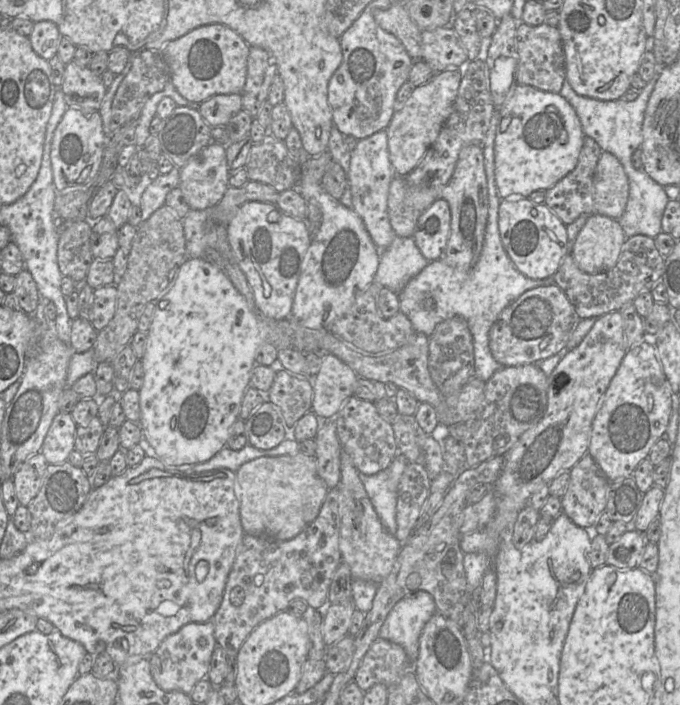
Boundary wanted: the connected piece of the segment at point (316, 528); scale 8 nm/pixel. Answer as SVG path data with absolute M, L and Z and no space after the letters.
M336 487L329 490L316 519L293 539L276 541L244 534L226 582L222 602L212 619L215 639L225 652L226 663L227 657L238 655L241 645L255 627L277 613L287 611L291 601L303 599L311 609L324 610L328 604L333 575L342 562L340 527L340 490Z

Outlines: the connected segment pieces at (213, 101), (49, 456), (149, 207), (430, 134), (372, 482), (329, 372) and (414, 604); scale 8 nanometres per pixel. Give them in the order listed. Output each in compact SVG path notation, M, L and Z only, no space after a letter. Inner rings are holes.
M218 94L203 101L198 111L210 127L225 126L242 106L241 94Z
M58 413L55 416L40 451L48 464L68 461L75 449L77 427L71 413Z
M174 168L167 174L160 174L144 190L141 195L135 196L141 209L142 222L146 221L156 210L165 205L167 194L179 186L180 168Z
M459 68L436 73L427 83L415 87L405 105L394 112L386 132L390 162L396 176L405 177L412 172L437 139L452 113L462 76L463 69Z
M387 469L373 475L360 474L361 482L384 528L396 534L396 505L398 492L388 488Z
M322 353L321 368L312 379L313 413L333 420L343 404L354 395L358 375L345 362L333 354Z
M417 591L393 606L380 628L379 637L402 646L414 665L421 631L435 612L433 597L426 591Z

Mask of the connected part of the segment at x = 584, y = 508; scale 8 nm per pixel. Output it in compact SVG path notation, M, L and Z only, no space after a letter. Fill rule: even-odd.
M586 453L570 470L568 488L561 497L562 512L577 526L590 530L606 512L610 483Z

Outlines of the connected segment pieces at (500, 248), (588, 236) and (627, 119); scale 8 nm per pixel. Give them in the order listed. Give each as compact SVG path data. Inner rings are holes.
M496 110L489 128L487 130L485 139L483 141L482 144L482 149L483 149L483 156L484 156L484 168L485 168L485 173L486 173L486 179L487 179L487 187L488 187L488 220L487 220L487 227L486 227L486 233L485 233L485 238L484 238L484 243L483 243L483 247L482 247L482 251L481 254L476 262L476 264L468 271L460 271L460 270L456 270L455 268L451 267L450 265L448 265L444 260L436 260L433 262L429 262L427 264L427 266L415 277L413 277L408 283L407 285L398 293L398 298L399 298L399 311L401 311L403 314L405 314L407 316L407 318L410 320L410 322L412 323L412 326L415 330L415 332L421 332L424 333L426 336L430 337L430 335L433 333L435 327L441 323L444 320L450 319L452 317L455 316L459 316L463 319L466 320L469 330L472 334L473 337L473 349L474 349L474 369L475 369L475 377L481 379L482 381L486 382L487 380L489 380L489 378L498 370L501 368L501 365L499 365L499 363L494 359L494 357L492 356L492 353L490 351L489 348L489 330L491 328L491 326L493 325L493 323L497 320L497 318L499 317L500 313L507 307L509 306L512 302L514 302L516 299L518 299L524 292L534 289L536 287L539 287L541 285L543 285L543 282L551 282L551 281L536 281L536 280L532 280L527 278L526 276L524 276L523 274L521 274L514 266L514 264L512 263L511 259L509 258L507 252L504 249L504 246L502 244L501 238L500 238L500 234L499 234L499 228L498 228L498 219L499 219L499 205L501 202L501 198L498 195L498 191L497 191L497 187L496 187L496 181L495 181L495 164L494 164L494 146L495 146L495 138L496 138L496 131L497 131L497 126L499 123L499 111Z
M593 212L571 245L570 254L583 272L610 270L617 263L626 238L618 220Z
M655 61L655 74L653 78L646 83L646 86L641 90L637 99L634 101L624 101L622 99L617 100L598 100L589 97L584 97L578 95L570 86L569 82L566 80L563 83L562 89L559 94L564 97L574 108L577 113L577 116L580 119L582 131L586 137L590 137L596 141L600 146L602 151L609 152L617 157L621 162L623 168L627 168L627 159L632 161L632 154L635 150L641 149L642 143L642 125L645 116L645 110L648 104L649 97L654 89L654 86L660 76L661 72L656 72L656 61Z

